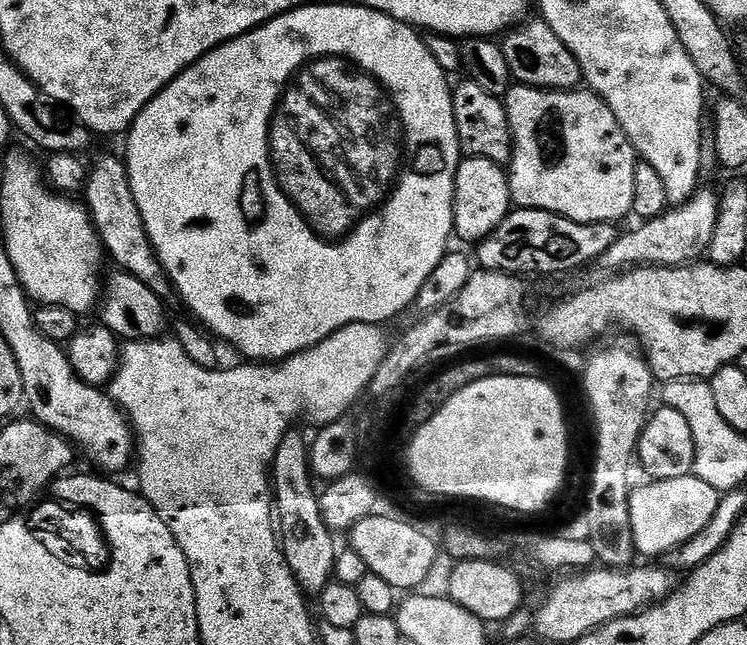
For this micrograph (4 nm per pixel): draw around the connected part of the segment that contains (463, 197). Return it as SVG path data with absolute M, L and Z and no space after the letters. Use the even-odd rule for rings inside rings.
M481 156L461 159L456 167L456 189L452 203L452 226L457 237L464 240L484 240L508 219L513 207L512 191L508 185L507 171Z

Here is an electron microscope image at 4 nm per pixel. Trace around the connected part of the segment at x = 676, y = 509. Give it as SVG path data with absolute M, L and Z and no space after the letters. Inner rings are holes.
M695 474L669 480L653 480L645 482L641 488L633 487L629 498L629 514L632 523L633 542L635 551L640 556L648 556L656 548L656 540L678 540L678 542L690 541L714 516L714 510L718 510L722 496L714 490L714 486L702 482Z

